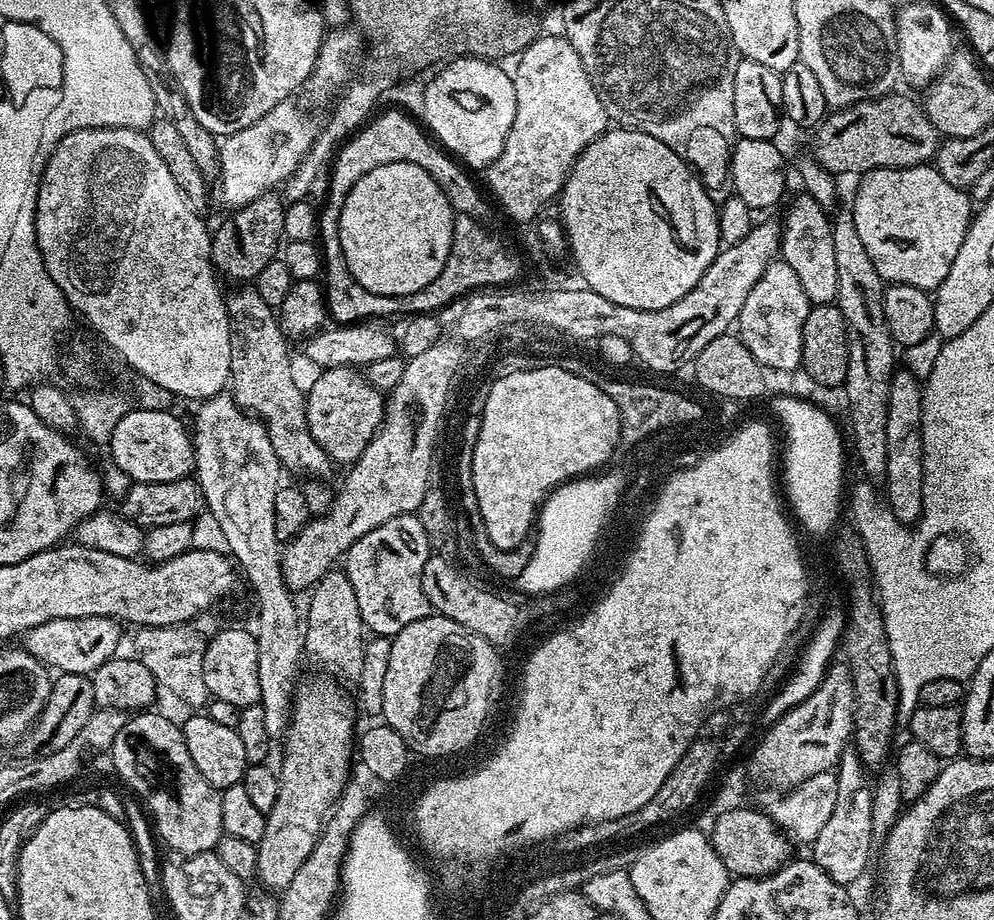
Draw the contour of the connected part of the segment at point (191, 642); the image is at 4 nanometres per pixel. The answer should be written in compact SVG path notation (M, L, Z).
M171 624L161 628L137 627L132 636L134 659L142 662L150 674L154 674L157 685L184 704L193 704L200 710L207 705L210 697L206 690L206 678L202 678L202 658L206 654L208 640L198 629L188 624Z

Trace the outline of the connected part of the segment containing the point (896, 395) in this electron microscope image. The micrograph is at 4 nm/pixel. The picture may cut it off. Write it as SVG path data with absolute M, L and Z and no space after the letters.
M896 370L890 382L886 415L886 470L882 486L888 508L903 524L913 525L920 519L924 485L924 443L922 442L922 384L912 372Z

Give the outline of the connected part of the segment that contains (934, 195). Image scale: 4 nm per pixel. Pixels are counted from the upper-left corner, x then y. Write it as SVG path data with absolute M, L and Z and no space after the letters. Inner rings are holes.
M917 166L915 168L875 168L859 177L856 197L852 200L850 211L854 226L858 226L858 235L862 237L862 246L874 262L874 270L888 284L905 284L932 294L946 278L958 250L968 233L968 225L974 215L974 204L968 201L969 193L963 188L950 186L935 166Z

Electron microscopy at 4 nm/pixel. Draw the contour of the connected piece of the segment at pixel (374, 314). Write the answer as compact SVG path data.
M321 207L318 212L318 247L322 253L322 287L324 303L329 317L332 316L337 325L376 322L379 316L404 316L411 318L417 313L439 313L439 308L452 304L456 299L467 297L477 290L500 290L514 281L520 274L514 257L508 248L496 236L491 236L480 225L475 216L456 216L454 234L450 254L446 258L446 266L442 266L442 274L430 282L430 286L422 286L422 290L414 290L409 296L383 296L362 286L350 274L346 266L346 258L340 249L340 219L336 212L328 212Z

